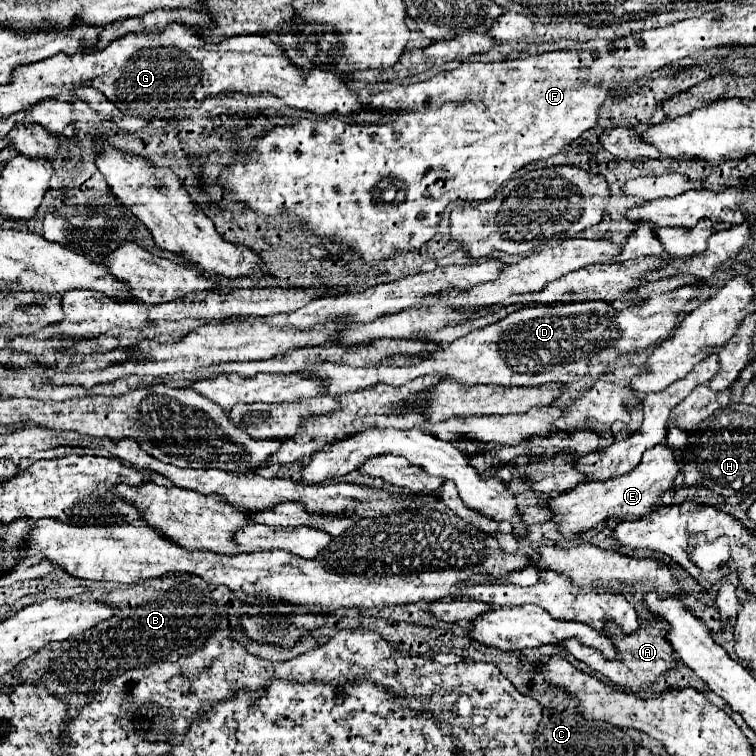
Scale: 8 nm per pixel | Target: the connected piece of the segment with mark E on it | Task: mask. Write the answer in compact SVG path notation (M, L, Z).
M659 444L643 454L641 464L633 472L619 478L611 478L607 482L581 482L577 488L549 498L547 508L551 510L553 522L557 524L557 532L561 536L577 536L611 518L639 520L651 514L657 508L661 496L675 488L679 474L681 470L673 450L665 444Z

